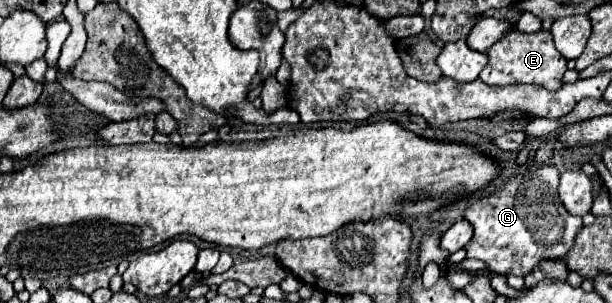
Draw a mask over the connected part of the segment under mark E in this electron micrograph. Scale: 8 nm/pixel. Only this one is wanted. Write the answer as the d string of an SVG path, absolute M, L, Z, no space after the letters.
M510 31L498 45L490 47L486 52L488 64L480 75L484 83L504 87L504 85L538 85L548 91L558 91L562 83L562 75L566 71L566 59L554 49L554 41L548 31L544 33L520 33L520 31Z

